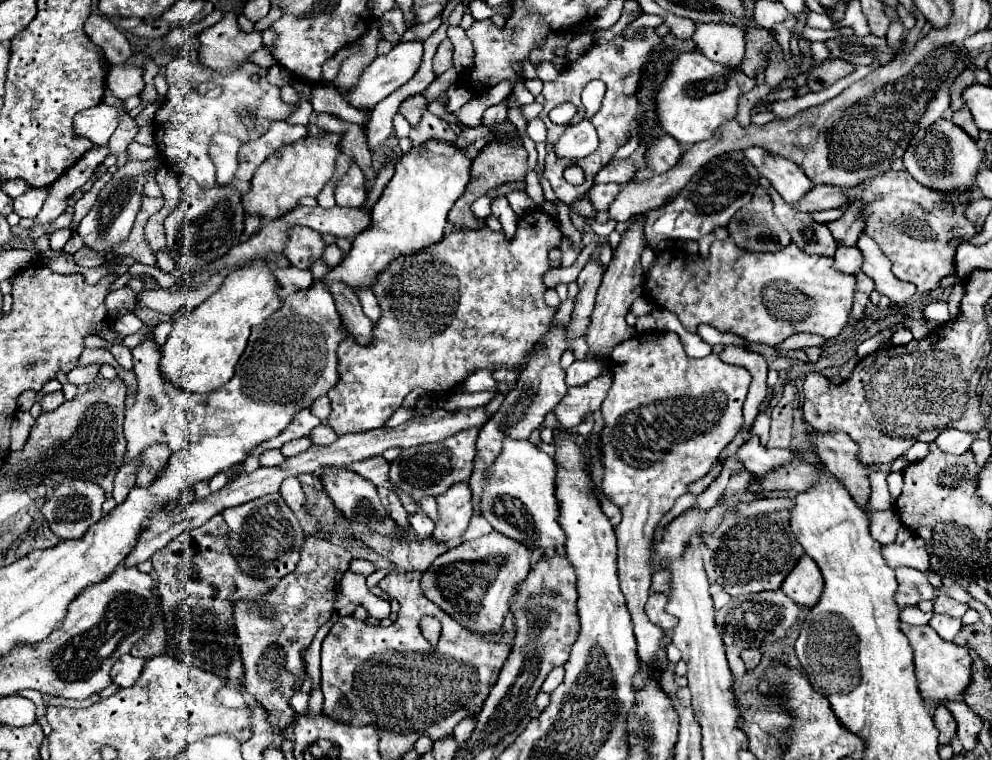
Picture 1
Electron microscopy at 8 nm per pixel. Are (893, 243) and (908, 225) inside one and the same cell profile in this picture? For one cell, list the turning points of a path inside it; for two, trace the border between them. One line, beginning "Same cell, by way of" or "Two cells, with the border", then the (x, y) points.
Same cell, by way of (896, 232)

